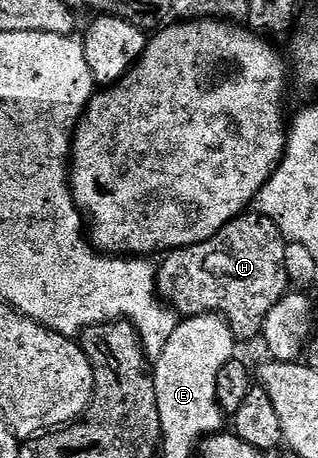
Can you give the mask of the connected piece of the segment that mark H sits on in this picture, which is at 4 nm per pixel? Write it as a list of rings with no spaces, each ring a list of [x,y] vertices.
[[[243,213],[231,223],[225,223],[221,231],[203,243],[194,243],[191,247],[179,247],[171,250],[170,255],[161,264],[157,264],[158,298],[167,307],[174,308],[179,316],[221,315],[232,329],[235,340],[257,340],[262,333],[262,326],[272,313],[272,305],[276,305],[286,296],[290,287],[290,278],[284,265],[287,240],[282,238],[275,220],[269,219],[264,213],[250,215]]]

